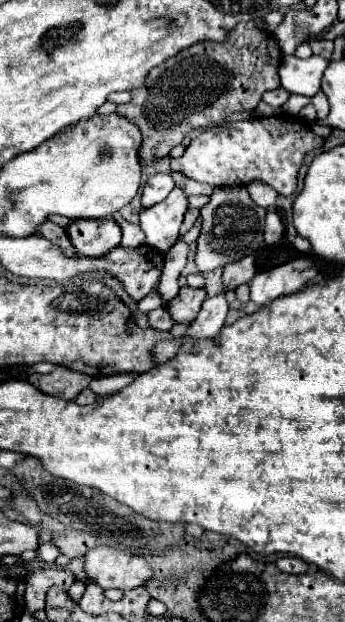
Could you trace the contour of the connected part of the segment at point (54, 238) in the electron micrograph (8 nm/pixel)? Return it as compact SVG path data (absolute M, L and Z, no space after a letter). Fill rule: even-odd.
M46 221L46 223L42 223L42 225L38 227L38 233L40 233L42 237L46 237L48 241L52 241L54 245L60 245L60 247L62 247L62 251L66 253L66 257L74 257L74 255L76 255L76 251L74 251L74 247L72 247L72 243L68 241L68 235L66 235L64 227L54 225L54 223Z

